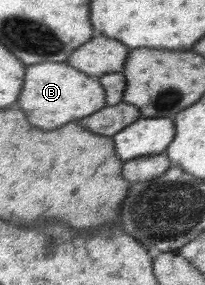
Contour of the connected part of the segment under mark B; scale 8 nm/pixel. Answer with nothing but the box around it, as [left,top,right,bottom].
[18,62,106,130]

